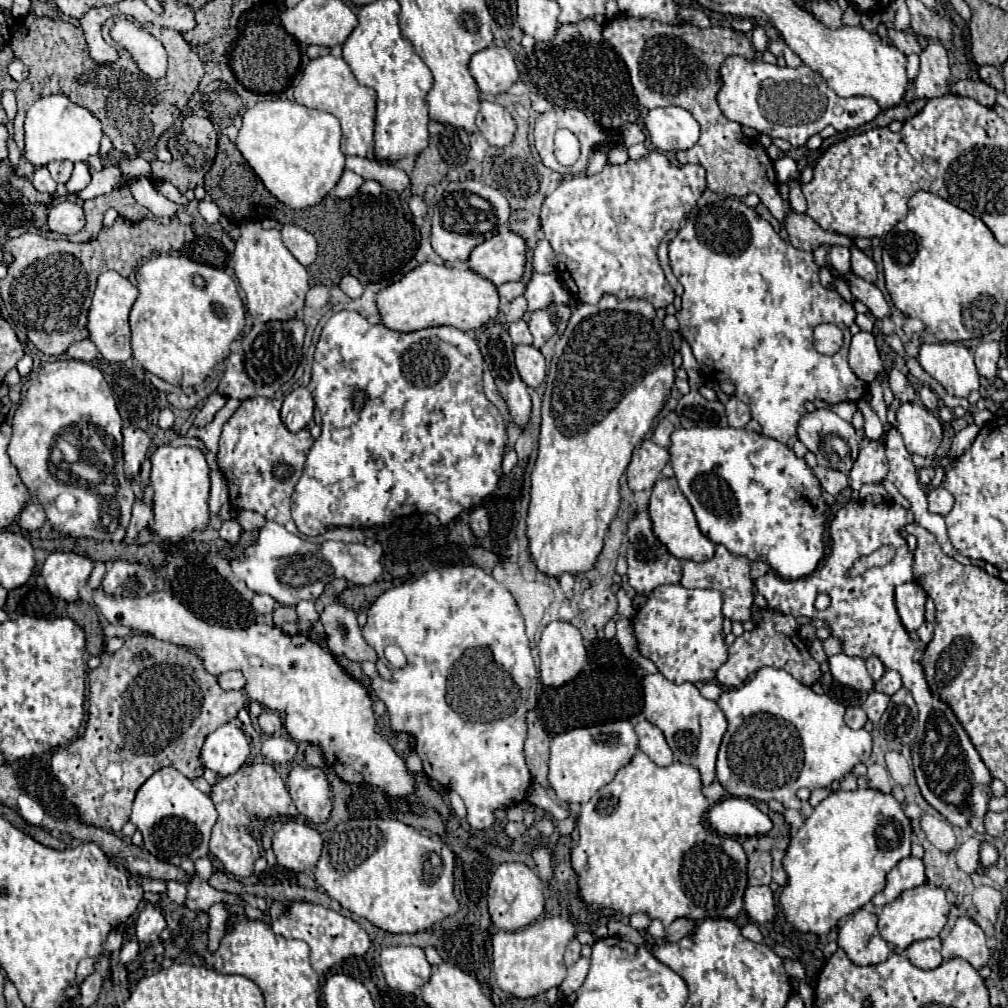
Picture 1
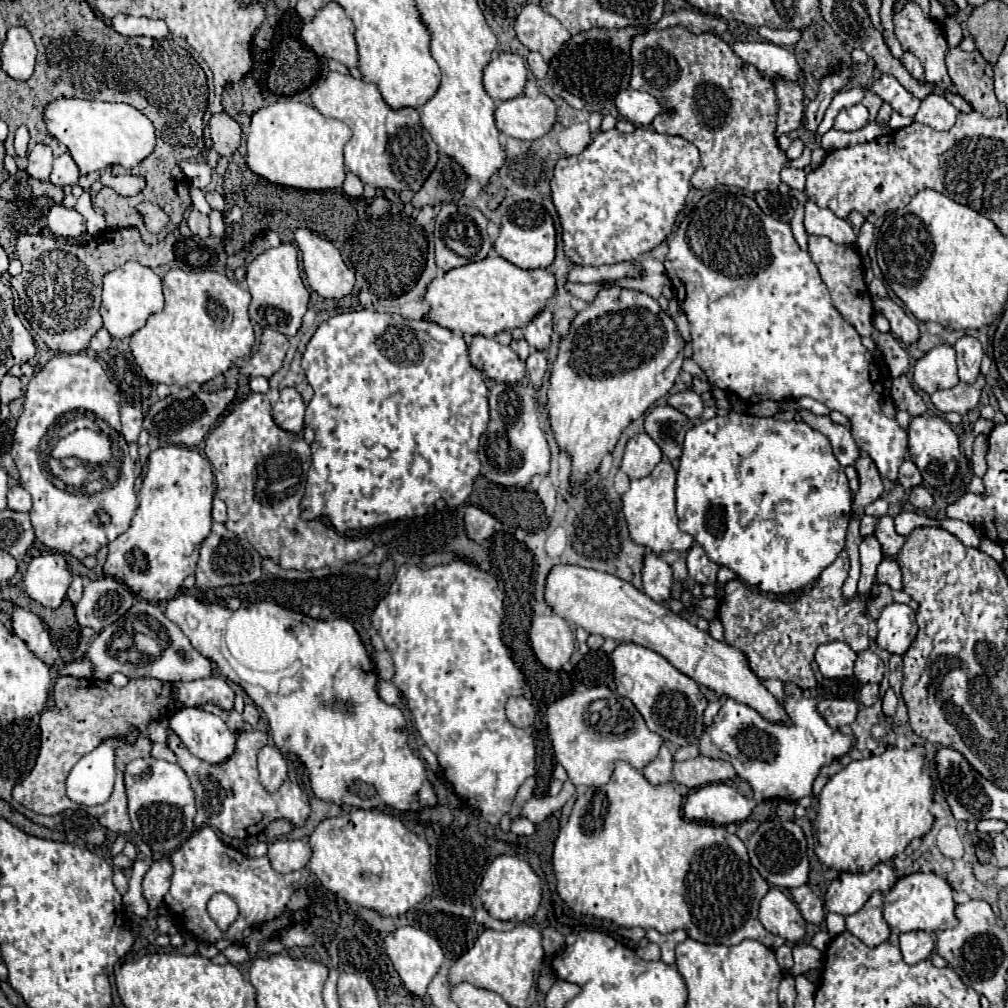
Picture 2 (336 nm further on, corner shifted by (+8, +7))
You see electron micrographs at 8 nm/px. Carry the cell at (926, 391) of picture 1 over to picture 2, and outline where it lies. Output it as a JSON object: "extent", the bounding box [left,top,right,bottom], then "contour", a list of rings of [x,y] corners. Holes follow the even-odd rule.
{"extent":[930,374,986,414],"contour":[[[984,374],[978,376],[978,380],[974,384],[966,384],[960,382],[958,386],[950,388],[950,390],[936,390],[930,400],[932,404],[940,410],[940,412],[958,412],[958,414],[966,414],[968,410],[978,406],[980,400],[980,392],[986,384]]]}

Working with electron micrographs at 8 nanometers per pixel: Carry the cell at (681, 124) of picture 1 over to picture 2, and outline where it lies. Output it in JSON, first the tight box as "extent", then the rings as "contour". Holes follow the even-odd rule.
{"extent":[614,90,670,126],"contour":[[[622,90],[614,102],[620,116],[624,120],[630,120],[634,126],[650,126],[656,116],[670,114],[670,110],[664,108],[660,100],[648,92]]]}

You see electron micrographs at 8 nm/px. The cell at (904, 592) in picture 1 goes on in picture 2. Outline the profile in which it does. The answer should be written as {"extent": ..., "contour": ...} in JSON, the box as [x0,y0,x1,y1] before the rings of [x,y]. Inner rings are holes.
{"extent":[878,604,916,654],"contour":[[[888,604],[878,624],[878,646],[892,652],[892,654],[904,654],[910,644],[916,638],[916,614],[908,604]]]}

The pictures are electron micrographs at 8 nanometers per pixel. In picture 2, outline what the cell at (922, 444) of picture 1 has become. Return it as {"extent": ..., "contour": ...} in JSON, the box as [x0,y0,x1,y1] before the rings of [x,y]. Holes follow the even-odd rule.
{"extent":[908,416,960,486],"contour":[[[914,416],[908,426],[908,450],[912,462],[920,468],[926,486],[942,486],[956,476],[958,458],[960,458],[960,442],[952,432],[950,424],[940,416]]]}

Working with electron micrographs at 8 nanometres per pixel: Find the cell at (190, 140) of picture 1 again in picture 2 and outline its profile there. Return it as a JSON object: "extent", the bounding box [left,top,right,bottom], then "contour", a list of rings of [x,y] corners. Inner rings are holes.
{"extent":[208,112,242,156],"contour":[[[226,112],[214,114],[208,122],[210,126],[210,138],[212,138],[212,148],[220,156],[232,156],[236,148],[240,146],[242,130],[236,120],[232,120]]]}

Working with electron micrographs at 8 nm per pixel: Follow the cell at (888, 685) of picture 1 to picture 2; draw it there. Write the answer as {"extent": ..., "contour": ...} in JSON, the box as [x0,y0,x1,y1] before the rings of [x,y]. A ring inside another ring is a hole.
{"extent":[854,650,884,684],"contour":[[[862,650],[858,652],[856,666],[854,666],[854,676],[866,684],[866,682],[880,682],[884,676],[884,662],[878,654],[872,650]]]}

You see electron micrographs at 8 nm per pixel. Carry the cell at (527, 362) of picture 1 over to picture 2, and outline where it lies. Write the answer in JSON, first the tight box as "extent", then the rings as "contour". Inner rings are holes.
{"extent":[468,336,526,384],"contour":[[[474,336],[468,348],[472,364],[484,370],[486,376],[494,382],[514,384],[526,376],[526,364],[518,358],[518,354],[514,354],[510,346],[504,346],[494,338]]]}

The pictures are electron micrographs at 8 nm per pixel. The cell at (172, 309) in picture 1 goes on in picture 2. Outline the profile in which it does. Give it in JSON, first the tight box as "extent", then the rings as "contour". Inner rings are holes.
{"extent":[130,268,254,384],"contour":[[[170,268],[162,276],[162,288],[166,304],[160,312],[152,314],[146,324],[132,334],[130,338],[130,350],[140,366],[140,370],[146,374],[146,378],[154,384],[190,384],[190,382],[208,382],[214,376],[226,372],[234,358],[242,358],[250,354],[254,344],[254,330],[250,326],[248,318],[248,304],[250,304],[250,292],[230,280],[226,274],[212,272],[212,270],[178,270]]]}

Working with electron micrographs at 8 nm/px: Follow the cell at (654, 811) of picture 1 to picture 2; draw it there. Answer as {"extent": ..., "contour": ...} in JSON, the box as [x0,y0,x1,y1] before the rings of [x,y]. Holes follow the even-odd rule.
{"extent":[552,762,786,950],"contour":[[[616,762],[610,782],[600,792],[596,794],[596,786],[592,786],[578,796],[554,844],[552,868],[558,880],[556,888],[574,912],[612,920],[626,928],[656,928],[660,934],[684,928],[690,938],[706,944],[732,946],[746,938],[754,938],[772,950],[786,944],[784,938],[768,932],[758,920],[758,904],[768,890],[768,882],[750,866],[744,842],[724,826],[686,820],[682,814],[684,798],[674,782],[654,786],[628,762]]]}

